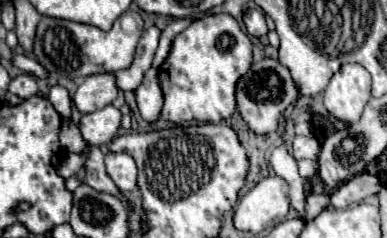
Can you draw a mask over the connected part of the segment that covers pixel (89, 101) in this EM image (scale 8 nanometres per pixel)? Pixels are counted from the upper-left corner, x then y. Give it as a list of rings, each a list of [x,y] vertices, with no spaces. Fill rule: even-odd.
[[[94,74],[82,80],[82,84],[78,86],[72,98],[72,104],[82,114],[88,114],[88,112],[104,108],[106,104],[112,104],[116,94],[118,90],[116,90],[112,74]]]

